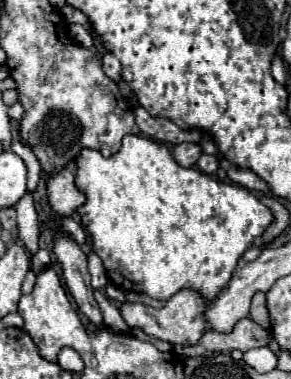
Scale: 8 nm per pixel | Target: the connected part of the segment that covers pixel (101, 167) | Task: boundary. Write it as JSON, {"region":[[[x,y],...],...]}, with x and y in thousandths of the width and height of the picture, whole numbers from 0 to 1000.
{"region":[[[430,359],[416,396],[402,406],[375,412],[375,417],[354,417],[347,401],[333,401],[333,396],[285,396],[265,412],[265,470],[258,470],[258,480],[299,512],[292,544],[278,544],[265,554],[271,570],[278,570],[278,591],[299,602],[299,612],[313,623],[313,644],[320,644],[326,670],[354,686],[375,739],[416,765],[491,770],[491,776],[505,776],[505,781],[519,781],[533,792],[553,792],[553,797],[574,797],[615,765],[670,765],[711,792],[711,802],[725,802],[780,760],[780,744],[801,734],[801,718],[814,707],[821,681],[842,670],[849,654],[863,654],[869,633],[900,620],[942,578],[931,557],[883,520],[869,517],[849,496],[808,491],[808,485],[787,485],[787,480],[759,480],[759,475],[732,475],[725,464],[698,459],[677,443],[615,438],[595,422],[595,412],[588,412],[574,385],[560,385],[553,375],[533,375],[519,364],[498,364],[498,359]]]}

